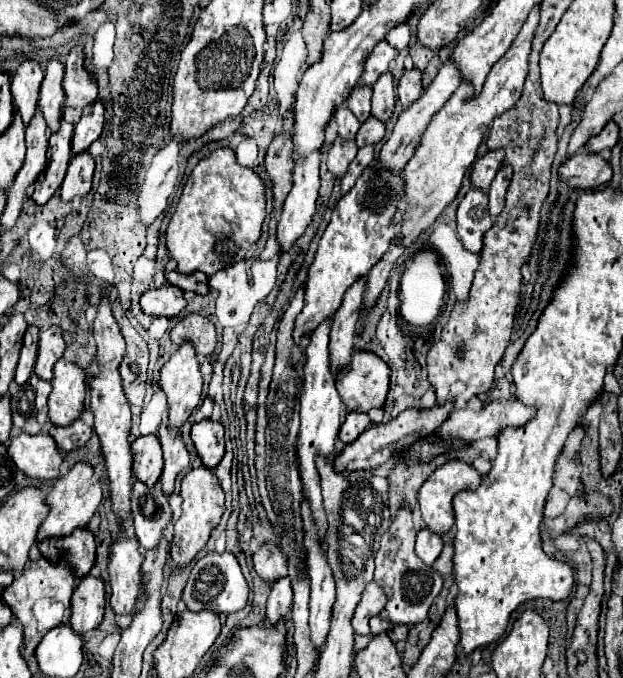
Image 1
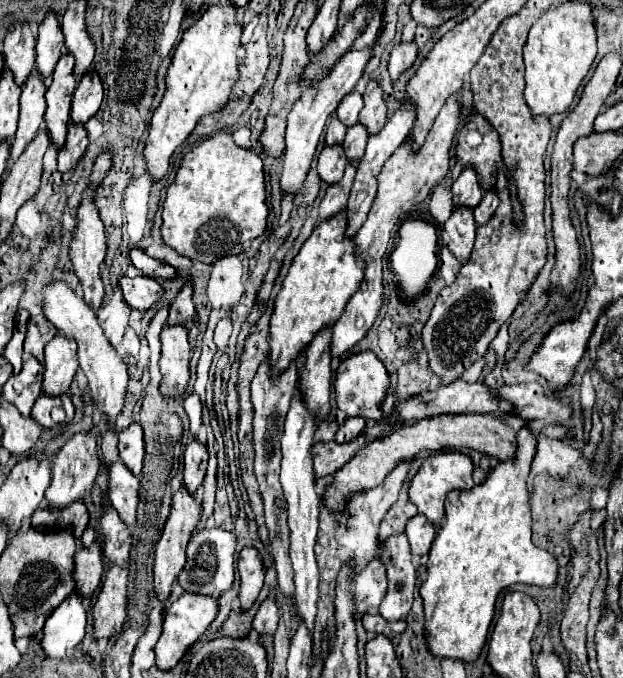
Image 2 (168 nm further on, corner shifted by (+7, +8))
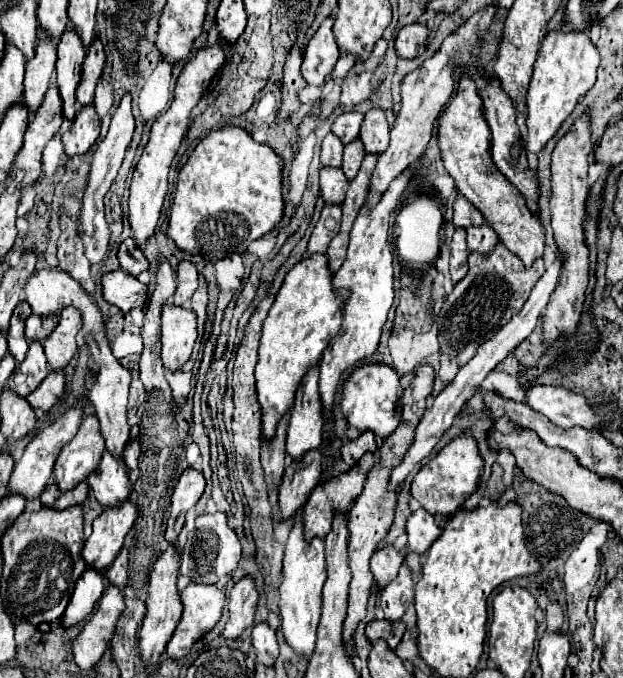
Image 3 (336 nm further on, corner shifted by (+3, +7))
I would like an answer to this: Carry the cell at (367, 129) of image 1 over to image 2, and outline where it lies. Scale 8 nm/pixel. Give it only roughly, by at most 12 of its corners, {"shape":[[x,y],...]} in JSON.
{"shape":[[361,124],[347,130],[343,150],[349,162],[361,160],[367,130]]}

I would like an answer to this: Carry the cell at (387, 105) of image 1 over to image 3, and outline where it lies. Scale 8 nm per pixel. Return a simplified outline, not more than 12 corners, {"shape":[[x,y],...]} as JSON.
{"shape":[[369,109],[359,133],[367,153],[389,145],[383,109]]}

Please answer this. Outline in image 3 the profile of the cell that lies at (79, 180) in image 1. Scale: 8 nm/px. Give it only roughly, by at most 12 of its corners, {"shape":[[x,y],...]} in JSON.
{"shape":[[93,105],[77,113],[61,137],[65,153],[85,155],[97,141],[99,121]]}

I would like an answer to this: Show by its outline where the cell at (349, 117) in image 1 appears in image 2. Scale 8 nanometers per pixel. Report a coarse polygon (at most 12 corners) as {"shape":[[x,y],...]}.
{"shape":[[337,116],[325,130],[325,146],[343,144],[347,128]]}

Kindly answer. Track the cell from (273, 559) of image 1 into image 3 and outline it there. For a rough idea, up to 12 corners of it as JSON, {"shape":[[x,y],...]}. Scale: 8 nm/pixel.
{"shape":[[245,575],[229,593],[223,637],[235,639],[253,625],[257,587]]}

